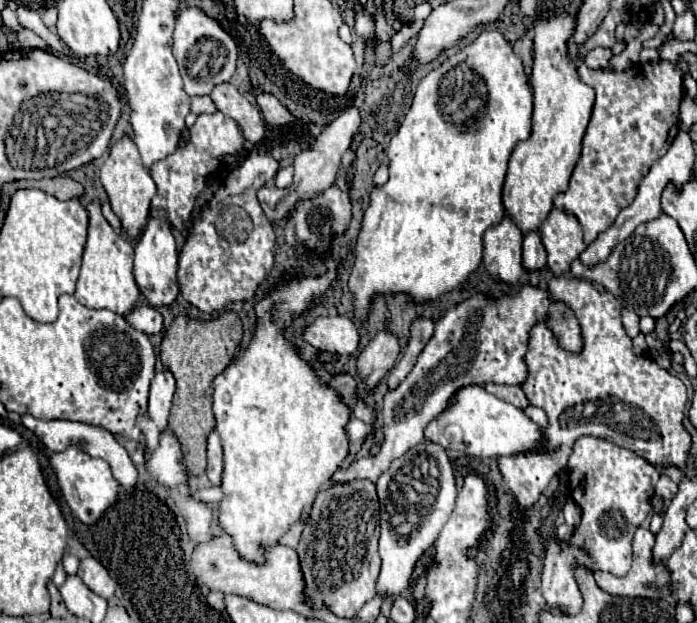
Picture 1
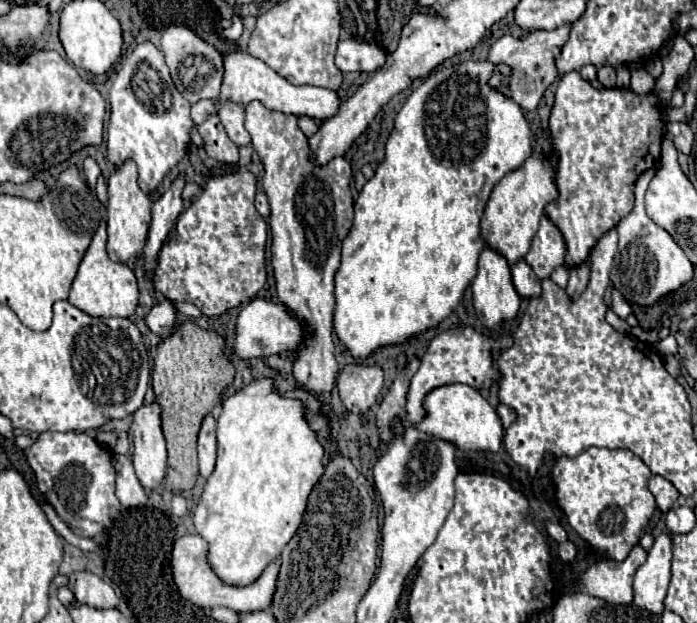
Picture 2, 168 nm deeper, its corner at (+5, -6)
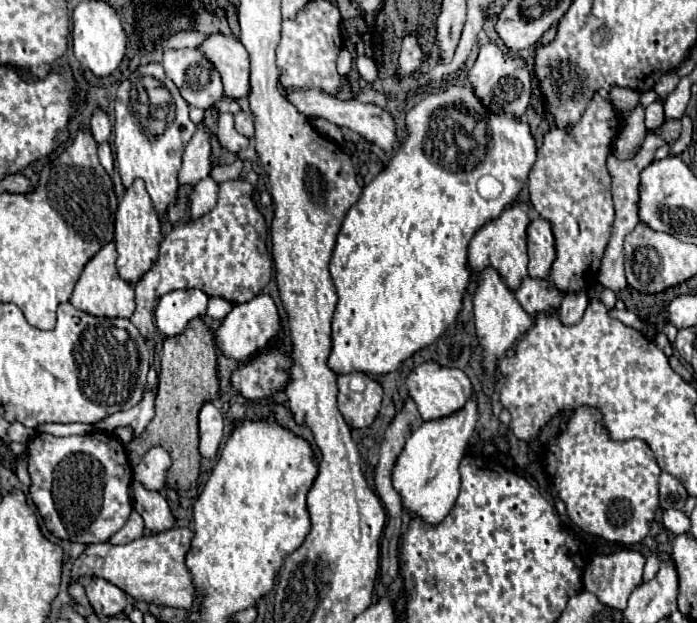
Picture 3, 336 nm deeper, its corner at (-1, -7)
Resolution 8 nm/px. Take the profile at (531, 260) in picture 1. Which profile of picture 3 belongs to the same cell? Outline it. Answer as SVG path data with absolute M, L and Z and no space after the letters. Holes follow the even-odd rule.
M525 277L521 287L515 291L515 299L529 315L537 315L539 311L545 311L549 307L559 307L563 293L549 289L545 279Z

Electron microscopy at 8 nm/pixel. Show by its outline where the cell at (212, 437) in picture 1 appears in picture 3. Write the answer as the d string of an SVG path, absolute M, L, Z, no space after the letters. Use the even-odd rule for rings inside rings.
M207 401L199 411L199 451L207 459L215 459L219 443L223 437L223 415L221 411Z

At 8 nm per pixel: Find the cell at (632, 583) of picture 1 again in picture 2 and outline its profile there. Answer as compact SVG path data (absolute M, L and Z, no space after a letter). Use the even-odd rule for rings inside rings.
M635 544L629 556L615 564L611 560L601 560L589 566L583 574L585 590L595 596L603 598L609 604L631 604L633 602L633 576L635 570L643 564L647 552L641 544Z

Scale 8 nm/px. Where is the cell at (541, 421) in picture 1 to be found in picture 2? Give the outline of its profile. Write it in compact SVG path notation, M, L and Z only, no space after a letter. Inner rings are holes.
M500 404L497 406L497 413L503 422L503 427L507 429L516 419L516 412L505 404Z

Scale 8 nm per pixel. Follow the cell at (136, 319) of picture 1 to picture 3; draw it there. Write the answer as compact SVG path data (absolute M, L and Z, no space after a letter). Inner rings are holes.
M201 289L169 291L159 299L159 305L155 311L157 329L167 337L181 333L191 319L205 315L207 301L209 297Z

